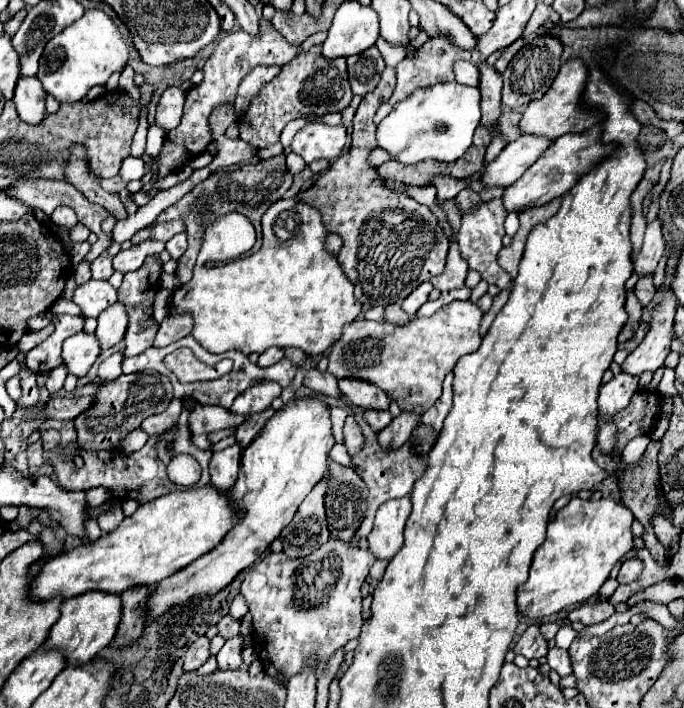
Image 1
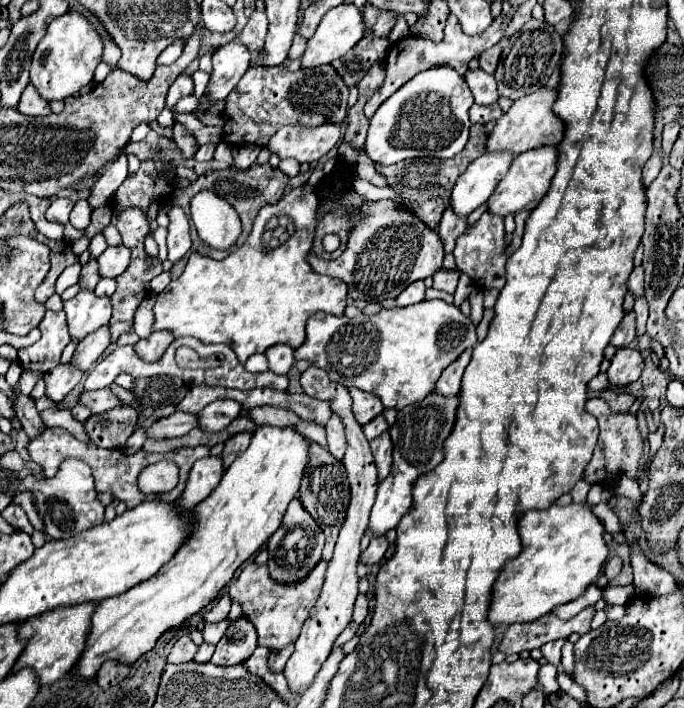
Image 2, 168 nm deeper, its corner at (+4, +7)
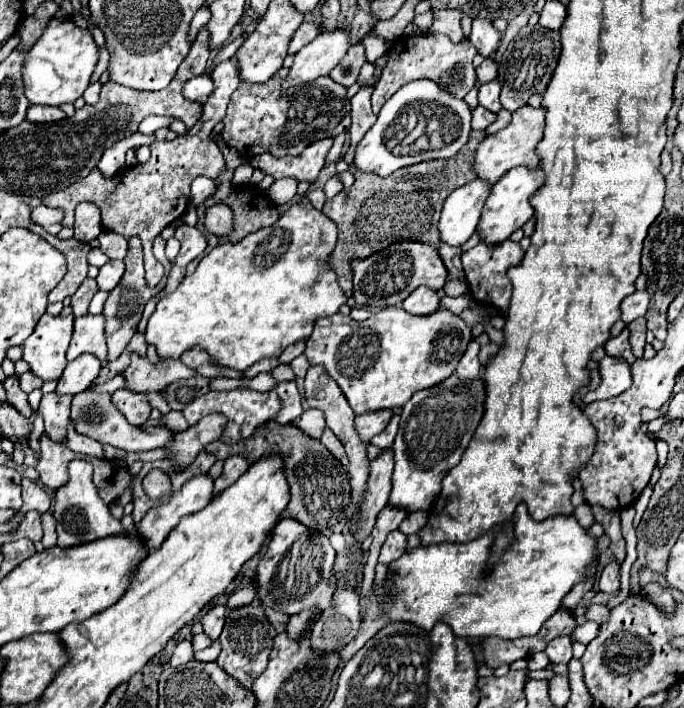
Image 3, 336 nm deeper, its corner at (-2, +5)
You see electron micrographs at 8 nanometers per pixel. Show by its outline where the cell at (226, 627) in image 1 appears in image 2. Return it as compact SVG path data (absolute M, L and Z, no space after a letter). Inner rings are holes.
M221 621L221 623L205 623L205 629L203 629L203 641L215 645L215 643L223 637L227 625L229 625L229 621Z

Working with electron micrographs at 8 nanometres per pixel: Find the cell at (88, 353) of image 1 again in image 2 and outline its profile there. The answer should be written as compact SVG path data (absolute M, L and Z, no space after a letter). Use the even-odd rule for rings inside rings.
M65 363L45 373L43 379L47 385L45 397L51 399L53 403L59 403L69 395L69 391L73 391L73 387L77 387L77 383L83 379L83 373L79 373L77 369L71 369L69 363Z

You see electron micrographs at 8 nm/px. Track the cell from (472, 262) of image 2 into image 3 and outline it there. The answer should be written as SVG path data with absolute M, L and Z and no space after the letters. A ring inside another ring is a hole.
M505 239L503 243L497 243L497 245L489 245L489 243L479 241L479 245L475 245L467 253L463 253L461 259L463 259L463 269L465 269L465 279L469 283L469 291L471 291L471 279L473 279L471 295L479 303L493 305L501 313L507 313L509 297L511 297L511 281L507 277L507 269L523 259L523 249L519 247L519 243L515 243L511 239Z

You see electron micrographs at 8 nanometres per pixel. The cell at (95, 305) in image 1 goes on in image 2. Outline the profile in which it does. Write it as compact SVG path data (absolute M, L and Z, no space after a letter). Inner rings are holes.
M79 291L77 297L65 301L63 311L67 313L71 341L81 341L89 333L109 323L111 303L109 297L97 297L93 291Z

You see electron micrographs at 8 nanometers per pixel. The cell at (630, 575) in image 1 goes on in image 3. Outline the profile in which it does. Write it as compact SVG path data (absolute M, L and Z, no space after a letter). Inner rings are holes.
M611 561L603 569L603 573L599 577L599 589L601 591L605 591L605 593L617 593L619 591L619 567L621 567L619 561Z

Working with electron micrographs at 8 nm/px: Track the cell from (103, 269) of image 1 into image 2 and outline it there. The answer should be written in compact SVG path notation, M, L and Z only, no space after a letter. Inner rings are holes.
M91 259L83 269L81 269L81 277L79 277L79 287L81 289L89 289L93 291L95 285L99 283L99 271L97 271L97 261Z

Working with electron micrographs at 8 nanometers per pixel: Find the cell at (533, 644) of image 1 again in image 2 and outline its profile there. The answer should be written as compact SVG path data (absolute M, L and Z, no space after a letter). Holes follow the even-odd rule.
M587 607L569 621L561 621L557 615L551 613L549 617L541 617L539 621L533 621L533 623L509 625L499 643L499 651L505 655L511 655L511 653L539 649L541 645L555 639L567 639L571 633L585 635L591 629L593 613L595 609Z

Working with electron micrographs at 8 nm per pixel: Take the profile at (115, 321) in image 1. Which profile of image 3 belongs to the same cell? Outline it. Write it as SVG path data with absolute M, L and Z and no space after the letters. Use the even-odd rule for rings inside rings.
M83 353L83 355L79 355L79 359L67 363L55 391L77 395L93 383L99 369L101 369L101 361L91 353Z

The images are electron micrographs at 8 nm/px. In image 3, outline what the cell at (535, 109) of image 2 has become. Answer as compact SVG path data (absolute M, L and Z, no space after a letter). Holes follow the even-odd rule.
M523 105L517 111L513 111L513 121L493 133L487 135L483 139L483 143L477 149L475 155L475 171L479 177L487 179L489 183L495 183L501 179L501 175L505 175L509 169L519 167L519 165L529 165L529 167L537 167L539 165L539 155L537 155L537 143L543 139L543 127L545 127L545 111L543 107L531 107L531 105Z

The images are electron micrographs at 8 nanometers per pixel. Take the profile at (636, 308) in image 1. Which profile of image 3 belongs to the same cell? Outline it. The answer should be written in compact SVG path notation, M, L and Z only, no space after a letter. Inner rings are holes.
M623 329L617 337L609 339L603 347L605 347L607 355L621 357L621 359L625 359L627 363L635 363L635 355L631 353L631 345L629 345L629 329Z

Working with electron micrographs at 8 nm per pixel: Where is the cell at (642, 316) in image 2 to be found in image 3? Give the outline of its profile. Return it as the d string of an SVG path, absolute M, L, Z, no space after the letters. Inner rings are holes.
M639 317L639 319L631 321L629 331L631 331L631 349L633 349L635 357L641 359L643 357L643 347L645 347L645 335L647 335L645 317Z

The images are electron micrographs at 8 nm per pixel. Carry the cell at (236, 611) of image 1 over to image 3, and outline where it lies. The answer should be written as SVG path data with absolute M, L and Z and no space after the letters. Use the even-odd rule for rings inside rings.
M217 605L217 607L213 607L203 619L201 619L201 623L203 623L203 631L205 631L205 635L209 635L211 639L217 639L219 635L221 635L221 631L223 631L223 625L225 625L225 605Z

